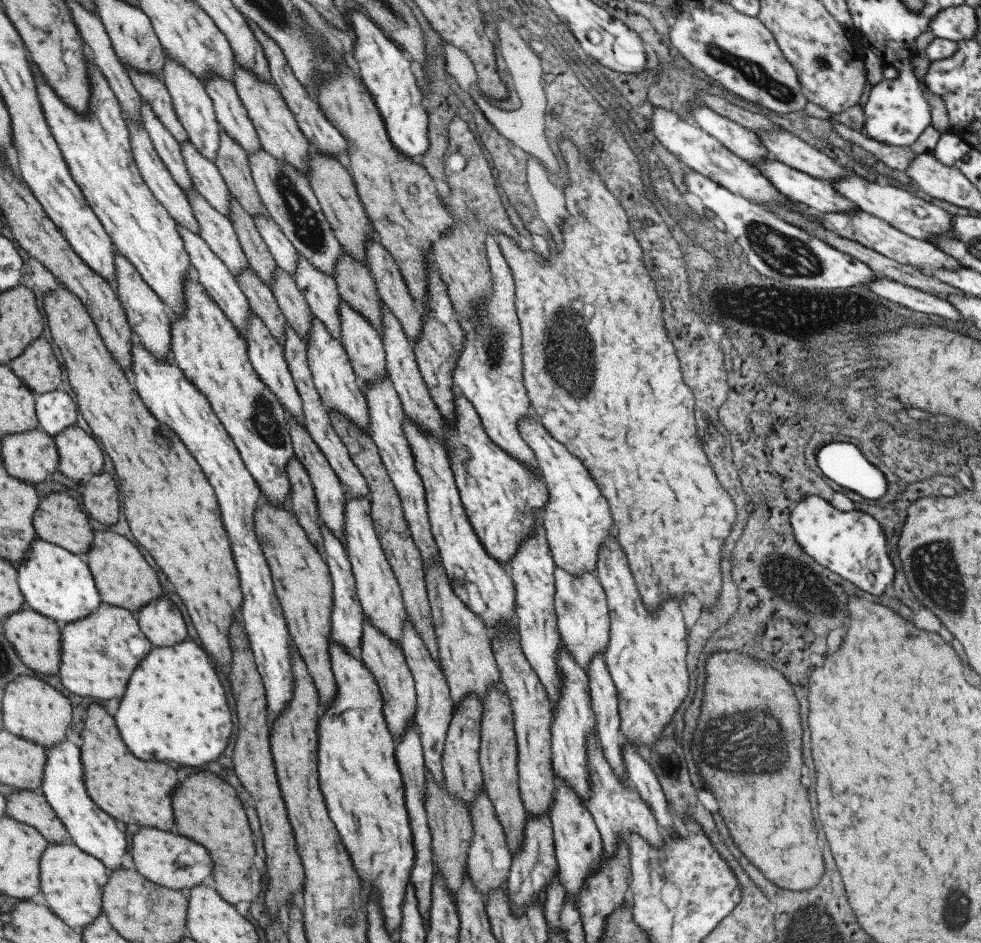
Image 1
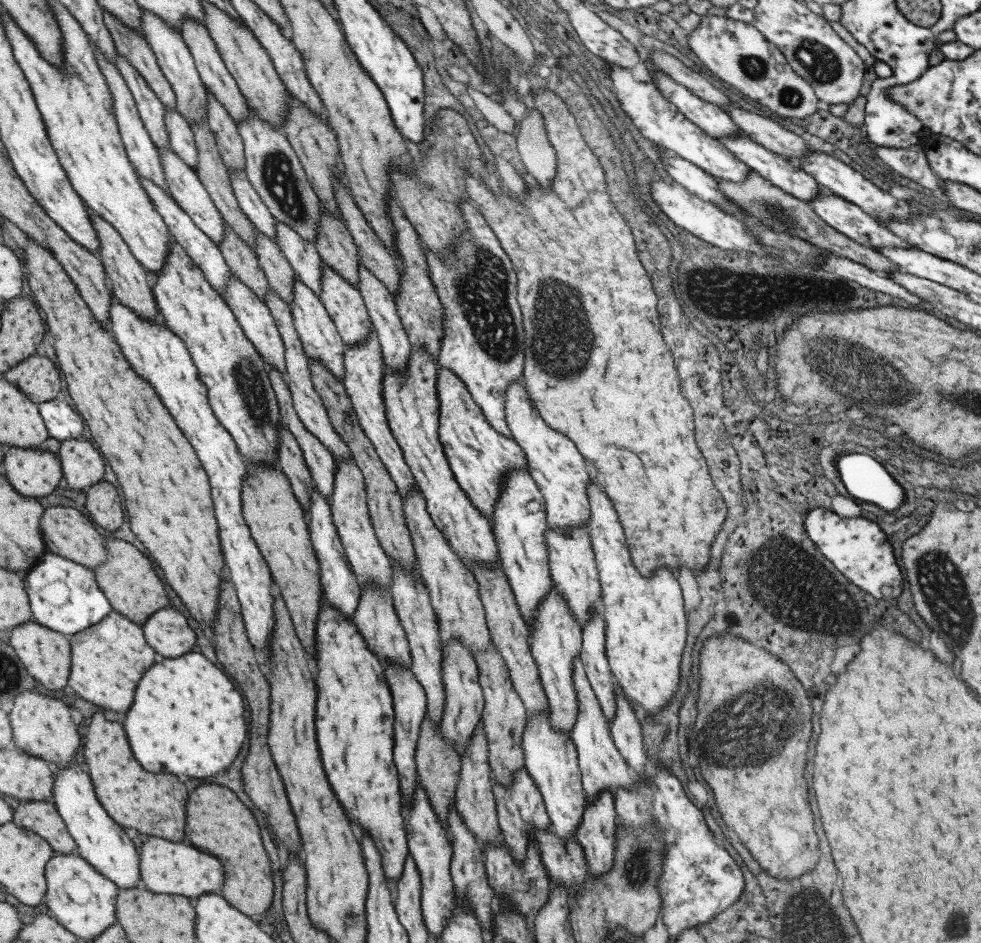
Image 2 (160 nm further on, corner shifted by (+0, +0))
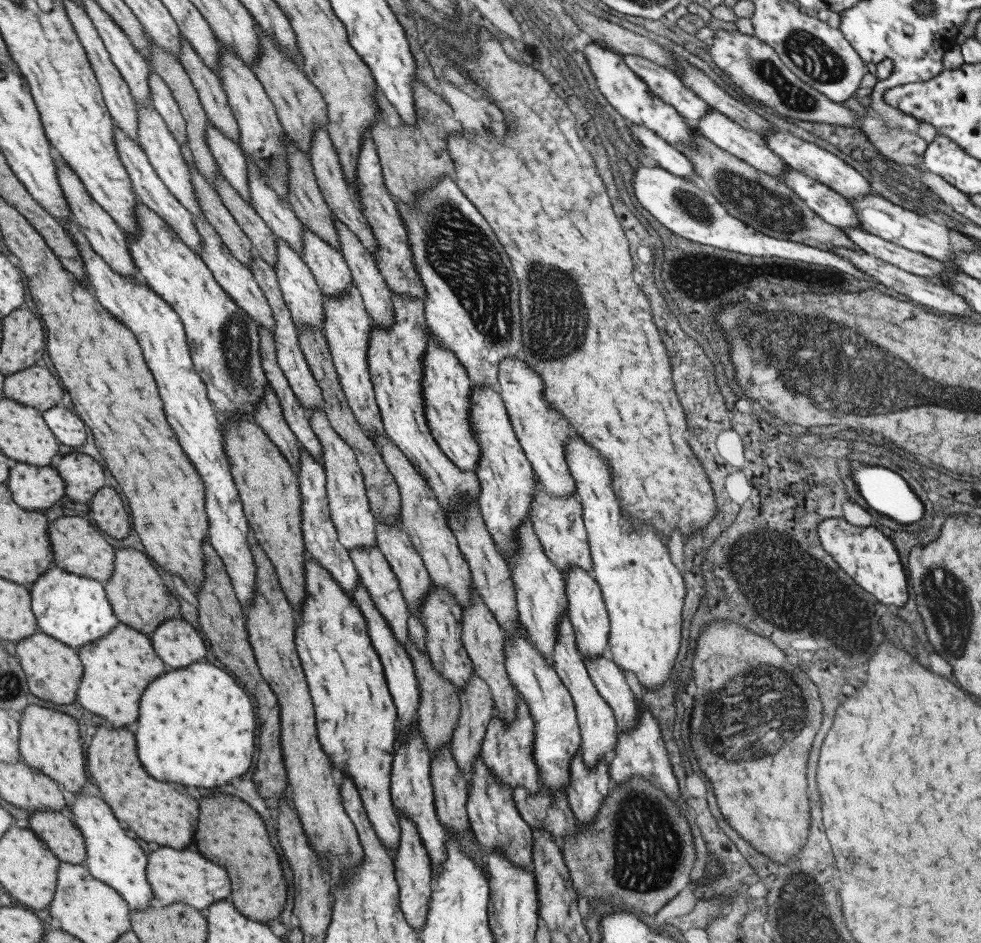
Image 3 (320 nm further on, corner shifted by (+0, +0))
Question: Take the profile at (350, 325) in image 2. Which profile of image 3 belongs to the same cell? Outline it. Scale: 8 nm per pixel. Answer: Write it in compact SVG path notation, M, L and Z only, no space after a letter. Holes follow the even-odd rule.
M305 226L302 228L300 256L314 276L322 296L336 297L353 283L342 254Z

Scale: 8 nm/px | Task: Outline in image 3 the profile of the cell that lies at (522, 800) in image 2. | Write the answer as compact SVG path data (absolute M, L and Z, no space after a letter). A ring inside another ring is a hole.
M515 691L514 701L516 707L514 708L514 719L502 721L497 715L497 708L495 708L495 715L486 726L486 731L480 746L480 755L482 756L485 766L489 772L495 777L498 783L506 784L510 791L516 786L525 788L527 794L535 796L538 790L538 770L535 761L532 757L533 739L534 739L534 722L530 717L529 707L525 704L522 696Z

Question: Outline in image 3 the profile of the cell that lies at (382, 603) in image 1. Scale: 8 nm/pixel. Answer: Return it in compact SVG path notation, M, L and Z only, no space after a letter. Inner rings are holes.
M321 409L309 412L307 417L321 445L321 465L326 476L326 498L331 523L336 529L336 538L345 550L353 548L373 548L377 544L375 537L374 518L369 510L365 494L363 475L356 463L354 452L344 440L330 427L326 414Z

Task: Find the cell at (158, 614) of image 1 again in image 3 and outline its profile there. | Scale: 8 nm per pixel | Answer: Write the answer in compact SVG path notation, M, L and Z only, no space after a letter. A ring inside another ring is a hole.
M182 618L164 620L149 637L151 648L167 668L185 668L205 660L205 646L201 638Z

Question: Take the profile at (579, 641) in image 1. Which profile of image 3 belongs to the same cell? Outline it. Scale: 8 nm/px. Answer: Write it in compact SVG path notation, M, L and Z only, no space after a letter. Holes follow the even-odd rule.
M535 478L534 497L529 505L529 520L541 550L564 575L572 566L582 568L591 574L591 559L586 531L582 522L582 509L576 493L556 497L544 491Z

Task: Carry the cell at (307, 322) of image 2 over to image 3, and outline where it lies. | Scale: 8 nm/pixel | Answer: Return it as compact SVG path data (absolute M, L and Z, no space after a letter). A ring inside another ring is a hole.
M275 236L275 278L282 294L285 306L290 312L292 322L295 328L299 327L317 327L322 330L324 297L318 289L314 276L307 268L307 265L301 260L300 256L283 239Z

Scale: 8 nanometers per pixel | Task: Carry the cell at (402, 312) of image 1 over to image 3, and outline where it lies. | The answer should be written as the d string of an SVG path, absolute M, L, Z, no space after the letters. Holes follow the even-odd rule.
M315 127L312 135L310 136L308 150L308 160L312 166L312 173L321 196L326 202L326 205L330 208L331 214L336 216L338 221L341 221L345 226L360 240L360 243L367 249L367 252L374 258L374 252L376 251L376 242L369 225L366 223L365 217L362 215L351 189L345 184L344 174L338 161L337 153L334 146L328 137L328 132L323 127Z

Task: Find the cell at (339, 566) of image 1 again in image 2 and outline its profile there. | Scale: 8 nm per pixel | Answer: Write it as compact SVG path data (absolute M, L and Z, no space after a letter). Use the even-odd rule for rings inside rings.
M315 489L312 490L309 501L308 532L311 547L317 560L319 569L319 581L322 588L324 602L338 610L344 617L352 620L352 614L358 605L360 589L357 586L352 568L345 556L344 549L340 544L338 535L332 524L330 506L324 496Z

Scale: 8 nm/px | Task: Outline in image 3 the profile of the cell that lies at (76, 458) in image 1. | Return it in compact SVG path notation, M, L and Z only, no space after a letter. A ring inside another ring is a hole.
M71 452L61 456L54 468L64 484L64 499L87 504L105 484L103 468L84 453Z

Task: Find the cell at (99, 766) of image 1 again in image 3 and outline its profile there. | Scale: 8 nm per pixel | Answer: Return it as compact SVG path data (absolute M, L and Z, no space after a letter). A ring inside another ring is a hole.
M97 728L87 751L87 770L91 780L99 788L105 804L111 808L113 816L133 830L141 840L156 842L159 846L171 846L181 850L189 846L191 832L197 826L197 802L175 784L163 784L145 774L135 754L133 734L127 730L103 730ZM145 812L157 818L151 824L145 820Z

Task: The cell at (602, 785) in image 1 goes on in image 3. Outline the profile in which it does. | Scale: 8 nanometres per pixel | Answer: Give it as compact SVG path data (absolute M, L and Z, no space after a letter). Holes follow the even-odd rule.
M563 615L558 620L551 659L553 670L563 683L563 686L568 690L574 704L576 721L580 732L580 748L578 751L586 767L594 767L599 759L608 759L612 755L611 752L618 735L616 720L613 711L599 696L587 674L584 662L576 648L574 632L571 623L568 621L568 615Z

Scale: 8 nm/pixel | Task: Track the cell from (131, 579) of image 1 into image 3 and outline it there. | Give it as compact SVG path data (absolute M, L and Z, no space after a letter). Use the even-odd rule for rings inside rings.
M131 548L114 550L113 573L109 581L102 585L118 622L131 626L142 634L149 635L164 620L179 617L177 599L163 585L151 562L137 550Z

